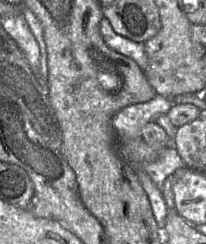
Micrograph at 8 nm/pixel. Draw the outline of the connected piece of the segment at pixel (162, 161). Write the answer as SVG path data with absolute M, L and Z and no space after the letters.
M167 146L154 162L131 166L133 166L134 169L144 170L150 176L155 185L162 191L168 210L174 210L172 189L174 176L172 173L184 166L184 162L175 146Z

